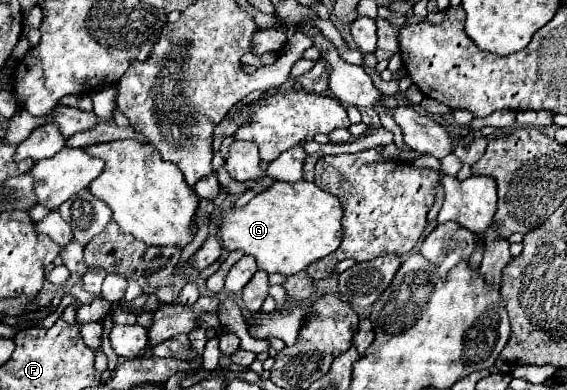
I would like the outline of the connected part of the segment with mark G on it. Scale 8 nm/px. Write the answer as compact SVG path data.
M275 181L269 189L257 193L245 207L241 209L229 209L223 217L223 229L221 229L221 241L229 251L241 249L247 255L253 255L257 259L257 267L267 273L281 273L281 275L295 275L299 271L305 271L313 261L327 257L329 253L337 251L343 239L343 227L341 227L343 207L337 197L331 193L319 189L315 183L309 181Z

